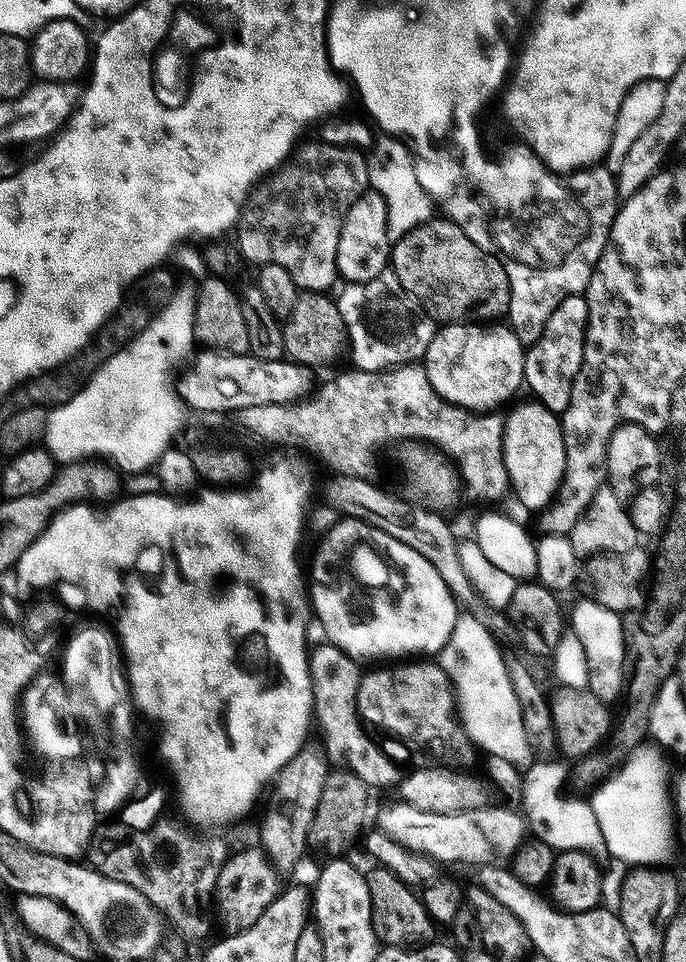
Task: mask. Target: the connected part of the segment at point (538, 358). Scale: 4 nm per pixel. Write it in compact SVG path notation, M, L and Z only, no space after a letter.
M583 294L567 296L554 306L554 314L546 322L542 334L533 344L527 345L524 354L524 384L546 410L563 414L570 404L570 390L574 390L574 377L582 366L586 342L588 303Z

